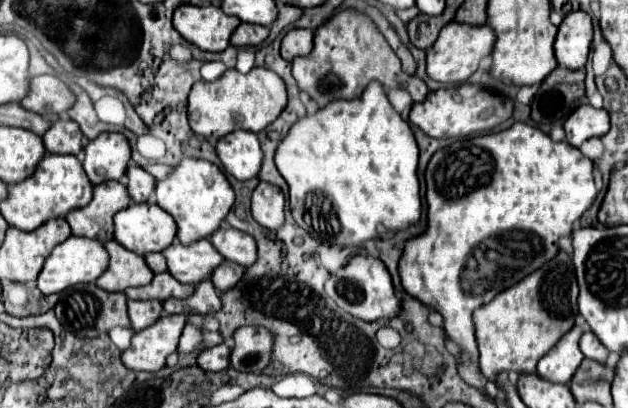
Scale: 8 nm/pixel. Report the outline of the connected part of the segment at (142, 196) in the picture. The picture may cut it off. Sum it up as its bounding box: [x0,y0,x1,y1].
[127,165,155,203]

